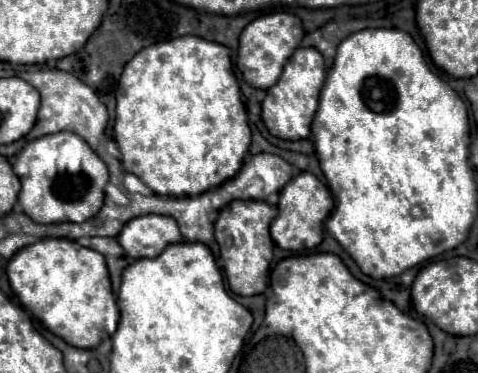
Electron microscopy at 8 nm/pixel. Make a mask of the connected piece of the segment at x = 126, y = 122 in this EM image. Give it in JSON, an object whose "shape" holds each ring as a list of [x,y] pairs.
{"shape":[[[187,34],[187,36],[179,36],[179,38],[173,38],[173,40],[167,40],[167,42],[157,42],[153,46],[147,46],[143,50],[139,50],[123,68],[121,72],[121,78],[119,78],[119,92],[117,94],[117,118],[115,118],[115,126],[113,126],[113,132],[115,132],[115,142],[121,150],[121,162],[123,162],[123,168],[135,176],[139,176],[155,194],[161,194],[161,196],[197,196],[197,194],[203,194],[205,190],[209,188],[215,188],[215,186],[221,186],[223,182],[231,180],[241,164],[243,164],[243,158],[249,150],[249,144],[251,144],[251,130],[249,130],[249,124],[247,124],[247,112],[245,112],[245,106],[243,106],[243,100],[241,100],[241,88],[239,88],[239,82],[237,82],[237,76],[233,72],[233,62],[231,62],[231,50],[223,44],[217,44],[217,42],[207,42],[199,36],[193,36],[193,34]]]}

